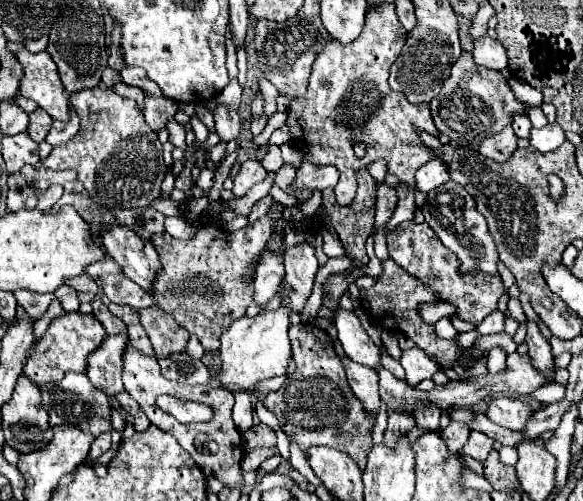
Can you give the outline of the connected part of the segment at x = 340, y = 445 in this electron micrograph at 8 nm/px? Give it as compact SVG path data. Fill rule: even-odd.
M316 324L290 326L288 334L296 370L286 376L280 390L266 396L264 406L274 412L282 430L296 440L300 450L306 452L310 446L330 446L346 452L360 466L360 470L364 470L366 454L372 448L374 418L368 418L360 400L354 398L330 336Z

